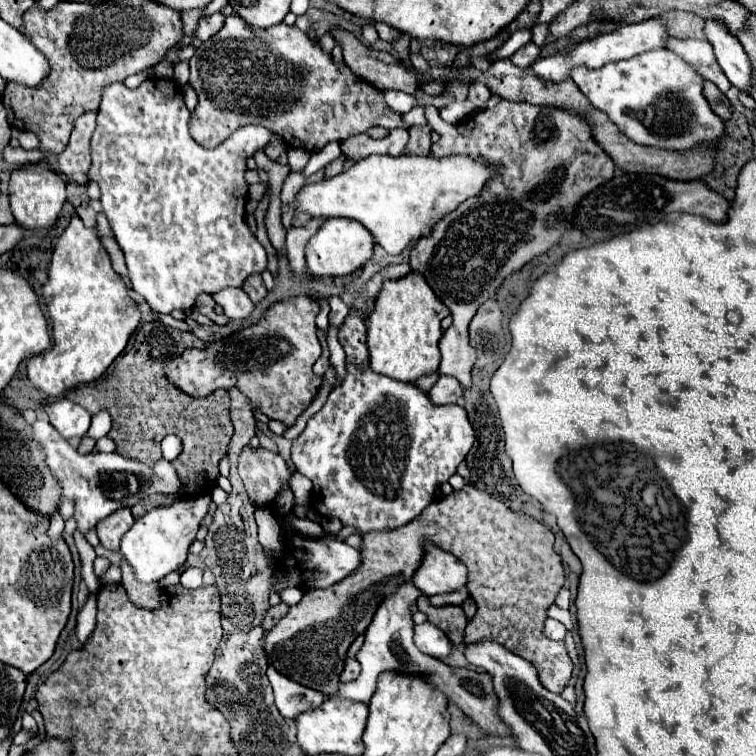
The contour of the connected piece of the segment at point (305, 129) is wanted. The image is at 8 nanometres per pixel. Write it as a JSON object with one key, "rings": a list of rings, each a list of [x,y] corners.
{"rings":[[[232,13],[230,17],[226,17],[226,25],[214,35],[214,37],[210,37],[208,41],[204,41],[198,49],[196,49],[196,53],[194,53],[194,57],[190,59],[190,85],[196,89],[196,93],[198,93],[198,105],[194,107],[194,111],[192,111],[192,115],[190,115],[190,135],[192,135],[192,139],[196,141],[196,143],[200,143],[202,147],[218,147],[228,135],[232,135],[236,129],[240,129],[240,127],[244,127],[244,125],[250,125],[250,123],[254,123],[254,125],[262,125],[262,127],[266,127],[266,129],[270,129],[272,133],[276,133],[276,135],[280,135],[290,147],[302,147],[304,151],[320,151],[320,149],[324,149],[324,145],[326,143],[330,143],[330,141],[338,141],[338,143],[342,143],[344,139],[348,139],[348,137],[354,137],[354,135],[360,135],[360,133],[366,133],[370,127],[374,127],[374,125],[380,125],[380,127],[386,127],[386,129],[398,129],[398,127],[402,127],[402,129],[406,129],[406,123],[404,123],[404,119],[402,119],[402,115],[400,113],[394,113],[388,105],[386,105],[386,101],[384,101],[384,93],[380,91],[380,89],[376,89],[376,87],[372,87],[370,83],[366,83],[364,79],[360,79],[358,75],[354,75],[348,67],[346,67],[346,63],[336,63],[334,59],[332,59],[332,55],[328,55],[328,53],[324,53],[322,51],[322,47],[318,45],[318,43],[314,43],[304,31],[300,31],[298,27],[288,27],[286,23],[278,23],[276,27],[268,27],[268,29],[256,29],[256,27],[250,27],[250,25],[246,25],[236,13]]]}

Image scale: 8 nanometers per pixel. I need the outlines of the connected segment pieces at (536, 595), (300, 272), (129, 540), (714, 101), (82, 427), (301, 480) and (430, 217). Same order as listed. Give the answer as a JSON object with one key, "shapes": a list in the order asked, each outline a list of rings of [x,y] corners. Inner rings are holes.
{"shapes":[[[[464,485],[460,491],[452,491],[450,495],[438,501],[432,501],[424,509],[424,513],[420,513],[414,521],[410,521],[404,527],[362,535],[362,547],[360,547],[362,565],[350,577],[346,577],[346,581],[338,581],[338,585],[332,585],[330,589],[306,591],[302,601],[292,605],[288,615],[280,619],[274,629],[266,633],[264,649],[266,649],[268,661],[272,661],[276,671],[294,679],[300,685],[306,685],[310,689],[324,693],[326,697],[334,695],[340,685],[340,673],[344,669],[348,647],[354,643],[354,637],[366,631],[384,595],[394,593],[398,585],[412,579],[424,555],[424,541],[434,541],[434,545],[458,557],[468,569],[468,585],[472,585],[472,599],[476,601],[478,611],[474,619],[470,619],[466,625],[464,643],[470,645],[482,639],[492,639],[504,645],[508,651],[520,655],[522,659],[530,661],[536,667],[538,679],[548,691],[562,693],[562,689],[568,685],[568,679],[572,675],[572,663],[566,655],[564,641],[550,641],[542,633],[544,621],[546,621],[546,609],[554,603],[556,593],[564,585],[562,561],[560,561],[560,555],[554,551],[554,535],[540,521],[528,515],[510,511],[504,503],[496,501],[486,491],[478,491],[474,485]]],[[[310,219],[304,227],[290,227],[286,235],[286,251],[292,271],[304,281],[306,279],[306,261],[304,261],[304,249],[310,237],[320,229],[322,219]]],[[[208,495],[198,497],[198,501],[178,499],[172,505],[156,507],[134,521],[130,531],[122,537],[120,551],[122,557],[134,567],[136,579],[140,583],[156,583],[158,579],[176,571],[180,563],[186,561],[188,547],[196,539],[198,527],[208,513],[208,503],[210,503]]],[[[704,81],[704,97],[708,99],[712,111],[722,117],[724,121],[728,121],[732,117],[732,105],[726,99],[726,95],[712,83],[712,81]]],[[[62,397],[50,405],[44,407],[46,415],[48,415],[48,421],[56,427],[56,431],[70,439],[70,437],[84,437],[88,427],[90,427],[90,413],[76,405],[74,401]]],[[[294,471],[290,477],[290,489],[294,493],[294,501],[298,505],[308,505],[310,503],[310,493],[312,493],[312,481],[304,477],[302,473]]],[[[370,155],[360,161],[356,161],[348,171],[332,177],[322,179],[314,185],[304,185],[300,193],[296,195],[296,207],[300,211],[310,213],[312,217],[348,217],[356,219],[374,235],[376,243],[382,245],[390,255],[402,253],[412,241],[418,241],[422,237],[428,237],[434,229],[434,225],[446,215],[458,209],[458,205],[478,193],[486,187],[490,179],[494,179],[494,165],[486,165],[486,161],[478,161],[478,157],[434,157],[434,155]]]]}

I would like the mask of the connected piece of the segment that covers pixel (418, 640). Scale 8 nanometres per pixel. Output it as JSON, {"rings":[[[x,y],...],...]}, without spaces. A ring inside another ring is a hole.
{"rings":[[[432,623],[414,625],[414,643],[416,643],[416,647],[422,653],[432,655],[436,659],[450,655],[450,641],[448,641],[448,637]]]}

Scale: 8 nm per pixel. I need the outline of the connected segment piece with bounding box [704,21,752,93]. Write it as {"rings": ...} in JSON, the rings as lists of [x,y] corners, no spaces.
{"rings":[[[704,21],[704,33],[708,43],[714,47],[714,55],[726,77],[742,93],[748,93],[752,79],[752,65],[744,53],[740,41],[722,25],[722,21]]]}

